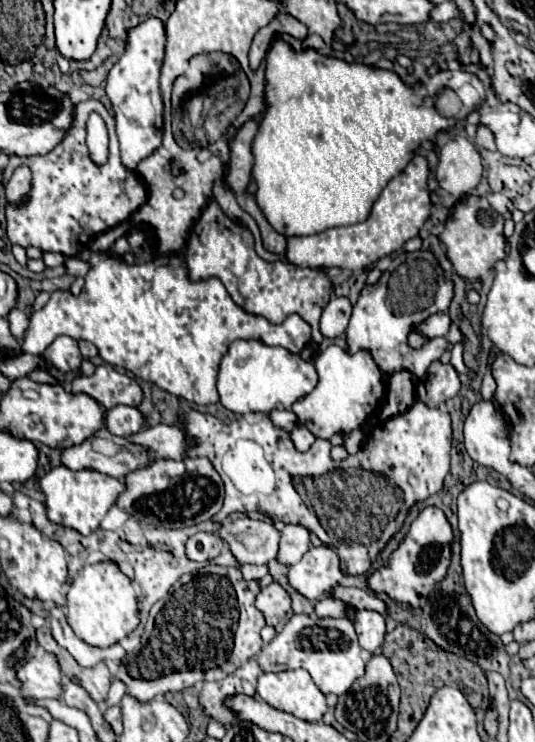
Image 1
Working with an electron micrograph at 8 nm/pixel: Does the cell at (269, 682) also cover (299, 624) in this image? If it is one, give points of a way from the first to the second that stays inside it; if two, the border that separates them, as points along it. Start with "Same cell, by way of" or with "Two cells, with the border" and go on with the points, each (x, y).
Two cells, with the border (263, 672), (305, 669), (312, 676), (318, 689), (326, 696)

